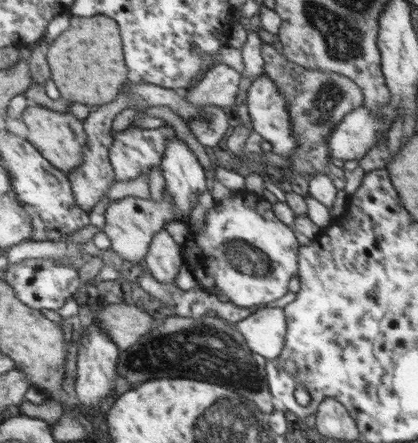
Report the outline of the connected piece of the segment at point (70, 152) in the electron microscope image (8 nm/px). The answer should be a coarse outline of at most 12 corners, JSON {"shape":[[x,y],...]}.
{"shape":[[29,102],[26,138],[70,173],[90,141],[85,120]]}

